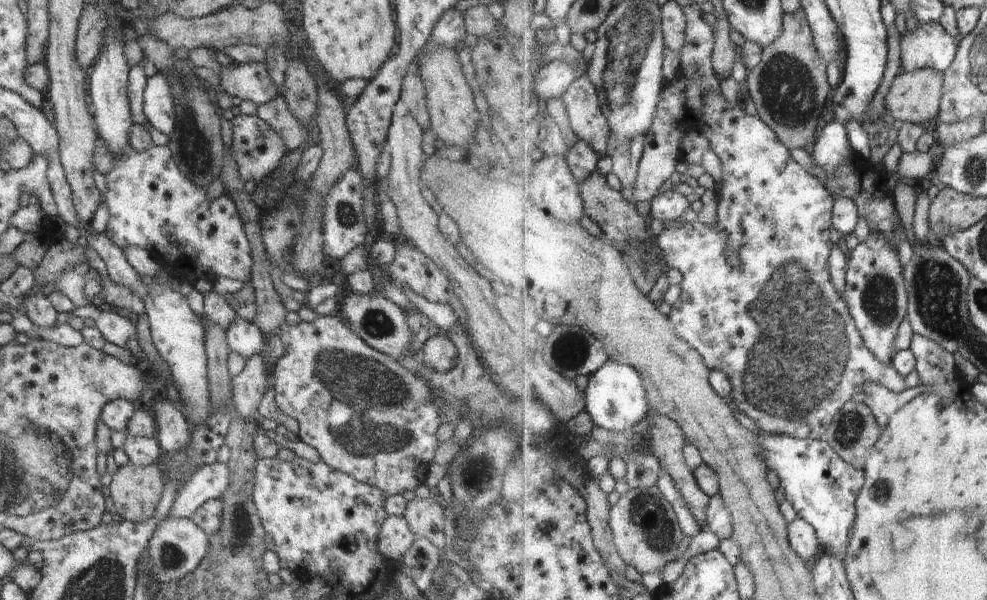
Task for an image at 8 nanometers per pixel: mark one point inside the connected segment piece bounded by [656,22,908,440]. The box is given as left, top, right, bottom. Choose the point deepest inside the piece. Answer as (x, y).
(795, 378)

